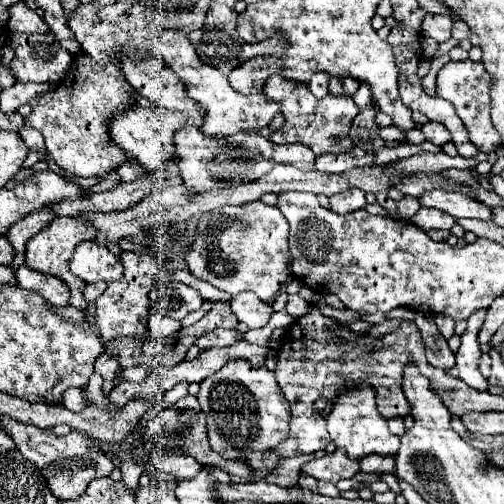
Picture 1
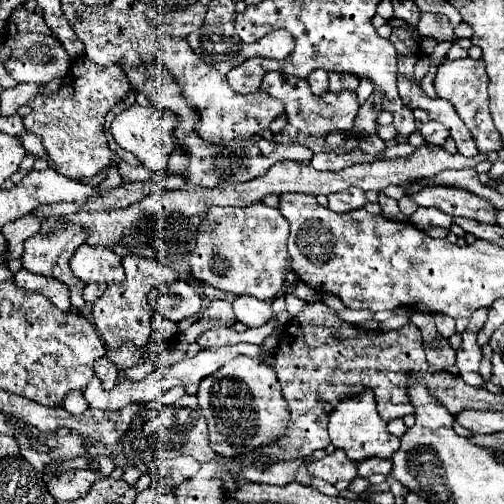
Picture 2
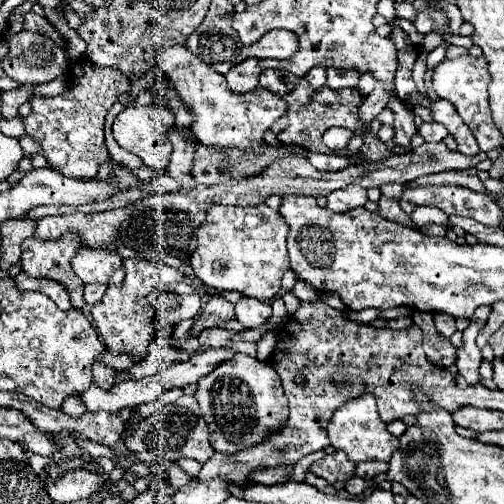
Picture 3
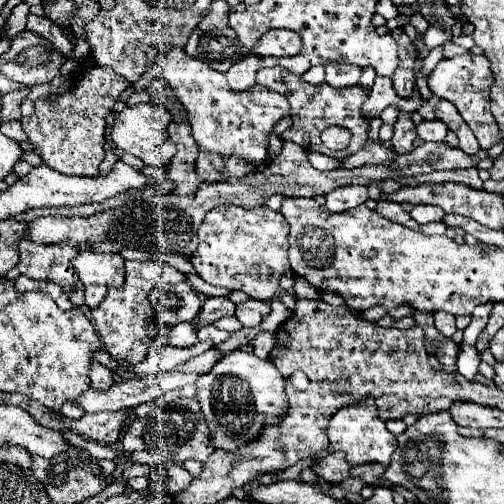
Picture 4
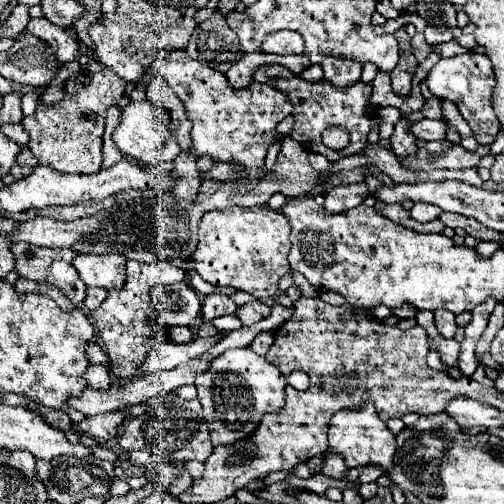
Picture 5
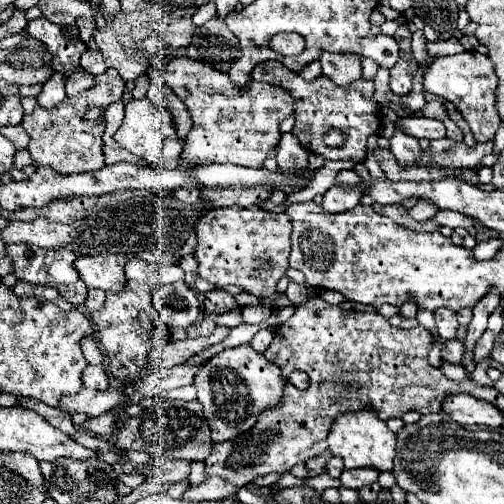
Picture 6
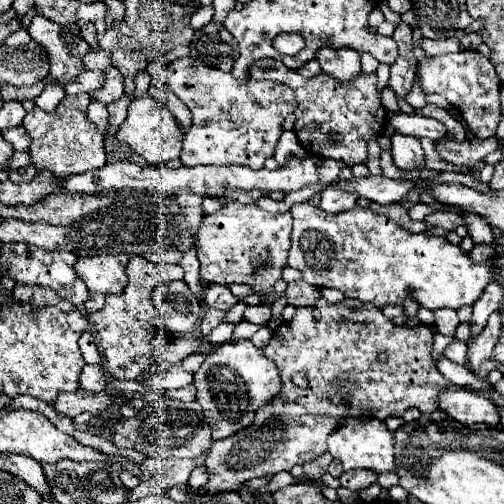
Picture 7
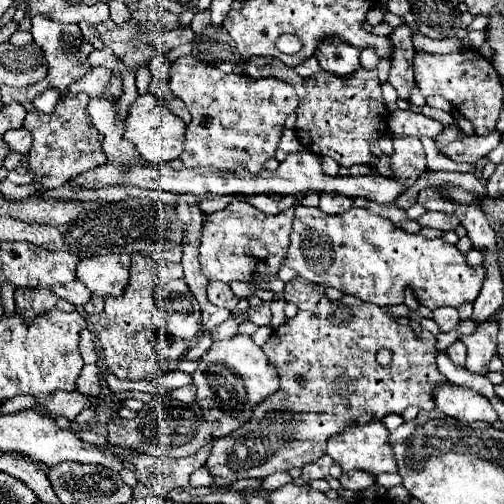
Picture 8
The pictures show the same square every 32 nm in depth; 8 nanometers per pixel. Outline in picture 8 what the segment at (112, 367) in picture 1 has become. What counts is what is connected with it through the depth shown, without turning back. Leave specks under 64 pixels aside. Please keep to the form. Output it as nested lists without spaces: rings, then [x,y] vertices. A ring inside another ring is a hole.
[[[86,364],[82,368],[82,374],[78,376],[78,392],[84,392],[88,396],[98,396],[102,390],[102,376],[100,368],[96,364]]]

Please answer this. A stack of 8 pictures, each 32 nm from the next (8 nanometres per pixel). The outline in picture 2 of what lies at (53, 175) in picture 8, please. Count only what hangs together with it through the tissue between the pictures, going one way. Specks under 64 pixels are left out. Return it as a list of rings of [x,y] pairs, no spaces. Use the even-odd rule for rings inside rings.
[[[86,56],[72,60],[72,68],[62,80],[58,94],[38,94],[30,100],[32,112],[24,118],[24,126],[42,136],[48,158],[66,178],[92,178],[102,170],[118,164],[116,154],[108,148],[104,132],[106,114],[128,98],[128,78],[120,64],[98,66]]]

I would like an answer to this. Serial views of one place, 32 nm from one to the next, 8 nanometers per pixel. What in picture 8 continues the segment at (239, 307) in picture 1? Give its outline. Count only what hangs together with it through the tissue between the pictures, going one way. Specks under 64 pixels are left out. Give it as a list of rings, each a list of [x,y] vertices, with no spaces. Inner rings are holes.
[[[262,304],[262,306],[256,306],[256,308],[248,308],[246,310],[248,314],[248,320],[254,322],[256,326],[270,326],[270,306],[268,304]]]

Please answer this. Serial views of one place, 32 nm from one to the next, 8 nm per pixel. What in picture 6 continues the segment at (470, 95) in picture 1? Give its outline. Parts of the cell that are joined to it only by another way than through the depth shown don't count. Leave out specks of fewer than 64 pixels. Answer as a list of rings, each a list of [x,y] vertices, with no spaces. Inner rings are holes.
[[[462,52],[454,56],[436,58],[424,72],[424,88],[448,102],[452,102],[464,120],[470,124],[472,134],[478,142],[494,140],[494,134],[500,126],[500,118],[496,116],[494,100],[496,100],[496,74],[488,56],[478,52]]]

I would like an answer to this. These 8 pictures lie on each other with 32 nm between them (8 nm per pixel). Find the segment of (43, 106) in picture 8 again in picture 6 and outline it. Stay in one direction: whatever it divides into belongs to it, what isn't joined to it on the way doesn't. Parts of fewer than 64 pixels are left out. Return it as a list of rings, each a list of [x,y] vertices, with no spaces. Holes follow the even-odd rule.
[[[54,74],[49,80],[48,84],[44,84],[40,96],[38,96],[38,104],[44,106],[44,108],[50,108],[50,106],[56,106],[64,96],[64,78],[61,74]]]

